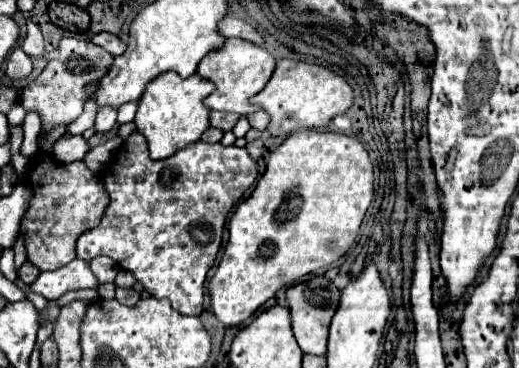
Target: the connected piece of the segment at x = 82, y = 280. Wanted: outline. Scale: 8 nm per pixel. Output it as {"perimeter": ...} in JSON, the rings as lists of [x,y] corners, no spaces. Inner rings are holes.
{"perimeter":[[[73,259],[65,267],[53,271],[41,271],[39,277],[29,285],[29,289],[47,299],[59,299],[67,291],[97,287],[97,285],[99,283],[91,273],[89,263],[81,259]]]}

